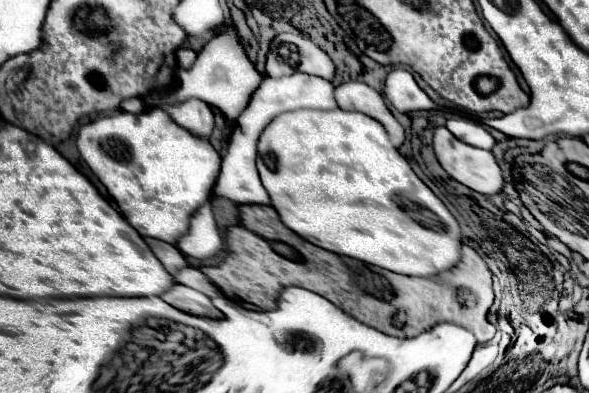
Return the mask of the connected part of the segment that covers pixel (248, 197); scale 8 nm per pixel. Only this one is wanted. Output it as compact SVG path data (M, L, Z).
M295 73L289 77L281 77L281 79L267 77L261 83L261 87L253 93L247 109L237 119L237 127L231 135L227 153L223 155L223 167L221 167L221 175L217 179L215 195L233 199L237 203L267 205L269 197L261 185L261 179L259 179L259 173L255 167L259 135L271 123L271 119L275 119L279 113L295 111L295 109L337 109L333 89L335 89L335 85L331 81L321 79L321 77L313 77L307 73Z

